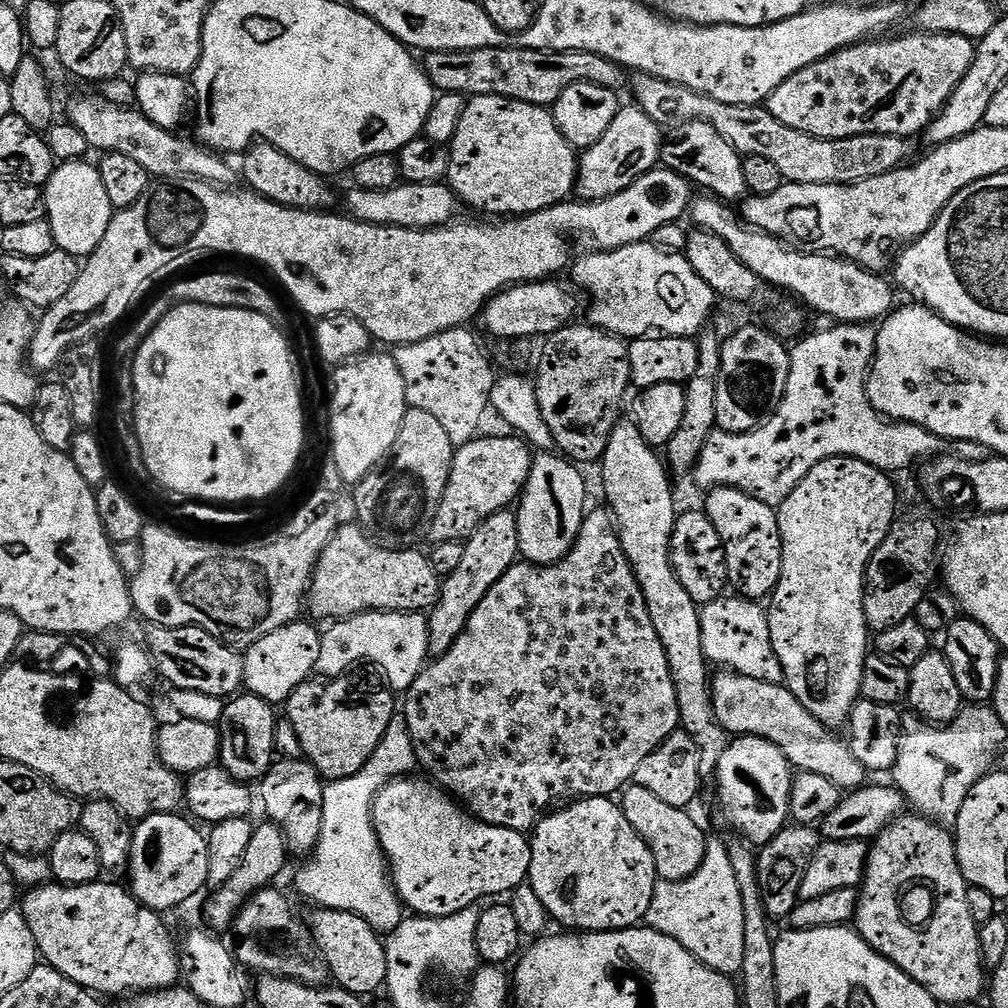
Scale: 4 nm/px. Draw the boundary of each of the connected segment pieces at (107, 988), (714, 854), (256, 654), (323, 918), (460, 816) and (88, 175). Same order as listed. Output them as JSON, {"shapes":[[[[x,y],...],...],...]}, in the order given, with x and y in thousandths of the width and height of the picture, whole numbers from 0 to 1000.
{"shapes":[[[[49,875],[39,880],[29,880],[23,886],[22,908],[30,919],[30,927],[34,927],[36,943],[43,955],[103,990],[119,988],[122,984],[138,986],[172,979],[178,973],[175,971],[180,971],[181,965],[177,937],[171,934],[163,918],[164,910],[136,895],[126,880],[103,876],[66,878]]],[[[703,832],[700,851],[696,851],[696,859],[685,871],[680,873],[652,872],[649,879],[649,891],[645,891],[645,903],[641,914],[642,920],[651,925],[669,931],[688,950],[692,950],[700,958],[704,958],[717,968],[729,969],[736,958],[736,887],[732,887],[732,874],[728,872],[728,859],[724,859],[722,838],[716,832]]],[[[291,617],[272,625],[272,629],[264,629],[264,633],[256,633],[241,648],[242,653],[242,683],[247,688],[256,692],[260,692],[264,697],[271,700],[281,699],[313,667],[313,658],[315,657],[315,645],[317,644],[318,624],[313,618]]],[[[316,899],[309,903],[310,906],[305,906],[304,916],[319,950],[325,955],[328,971],[347,986],[358,990],[378,983],[383,974],[383,942],[378,926],[371,924],[367,915],[355,911],[355,907],[350,905]]],[[[409,773],[388,774],[369,797],[369,814],[385,855],[389,877],[406,906],[414,909],[454,907],[454,903],[475,898],[475,893],[499,890],[496,889],[499,885],[507,886],[523,874],[528,838],[521,826],[473,813],[428,773]]],[[[86,158],[64,159],[43,184],[48,209],[46,217],[50,220],[50,228],[54,228],[54,240],[57,246],[76,256],[86,256],[93,248],[97,248],[113,213],[99,168],[94,162],[87,162]]]]}

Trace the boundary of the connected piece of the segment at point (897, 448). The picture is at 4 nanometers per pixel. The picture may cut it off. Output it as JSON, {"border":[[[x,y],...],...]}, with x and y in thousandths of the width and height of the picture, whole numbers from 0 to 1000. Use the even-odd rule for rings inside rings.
{"border":[[[864,320],[835,321],[821,323],[818,329],[810,329],[807,333],[799,332],[794,342],[784,349],[784,375],[780,379],[780,387],[776,399],[769,409],[746,429],[706,430],[700,438],[688,465],[688,473],[698,486],[711,482],[731,484],[752,498],[772,502],[804,470],[812,458],[819,454],[842,452],[855,458],[863,458],[871,466],[882,470],[890,470],[896,464],[904,462],[908,456],[921,458],[930,452],[954,454],[958,458],[974,458],[982,451],[974,438],[958,438],[957,437],[939,437],[926,429],[920,429],[910,421],[900,421],[894,417],[883,417],[867,407],[861,398],[861,367],[865,364],[865,355],[869,352],[870,326]]]}

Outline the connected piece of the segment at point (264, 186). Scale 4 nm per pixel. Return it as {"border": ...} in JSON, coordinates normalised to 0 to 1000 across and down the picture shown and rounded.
{"border":[[[261,141],[251,142],[250,146],[241,152],[242,171],[240,167],[240,179],[245,186],[255,194],[262,194],[271,198],[273,202],[283,202],[285,206],[305,206],[307,208],[325,208],[330,205],[333,194],[322,176],[314,171],[310,171],[304,165],[292,161],[280,149],[276,149],[271,143]]]}

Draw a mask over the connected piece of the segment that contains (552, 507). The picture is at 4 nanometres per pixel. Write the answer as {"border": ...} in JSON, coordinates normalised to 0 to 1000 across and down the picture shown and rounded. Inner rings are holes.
{"border":[[[548,448],[529,451],[526,474],[510,504],[516,552],[523,559],[529,562],[553,560],[569,542],[584,503],[583,480],[574,467],[578,468],[559,451]]]}

